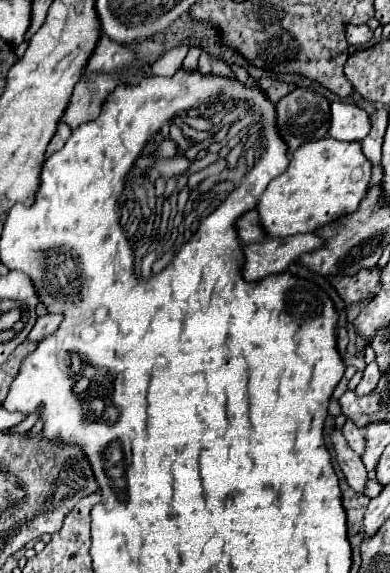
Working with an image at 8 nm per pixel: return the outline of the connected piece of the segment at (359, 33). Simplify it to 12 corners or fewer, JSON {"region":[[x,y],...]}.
{"region":[[347,26],[349,44],[367,44],[373,32],[365,26]]}

